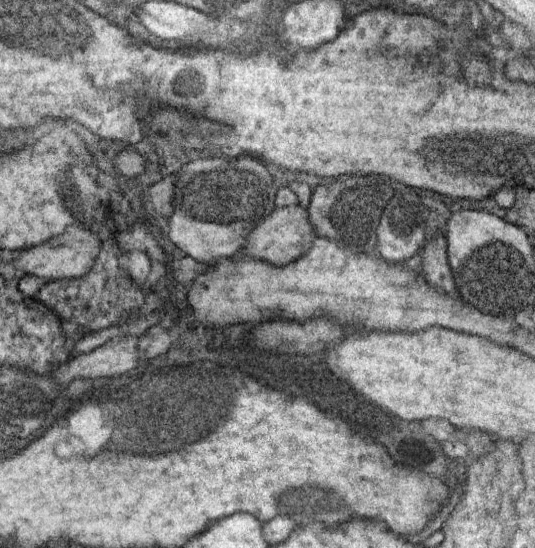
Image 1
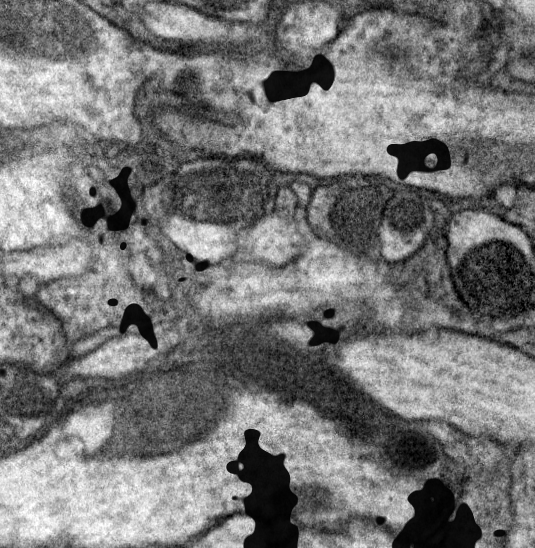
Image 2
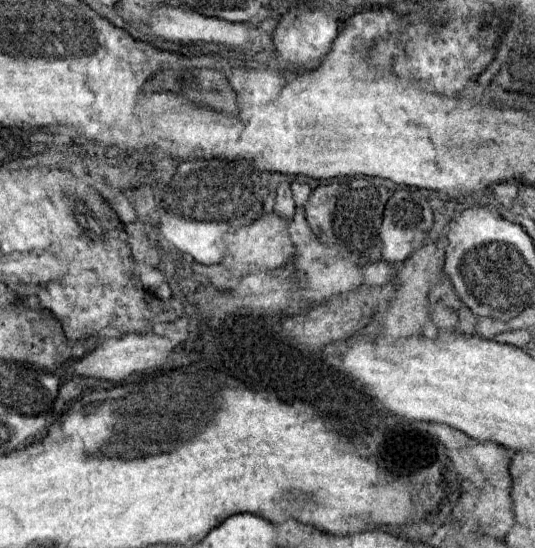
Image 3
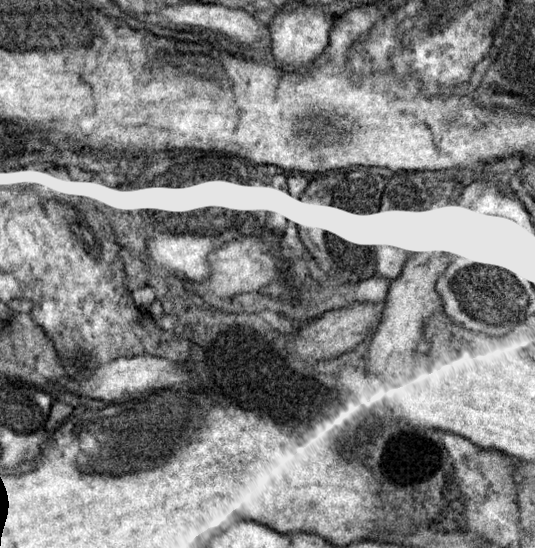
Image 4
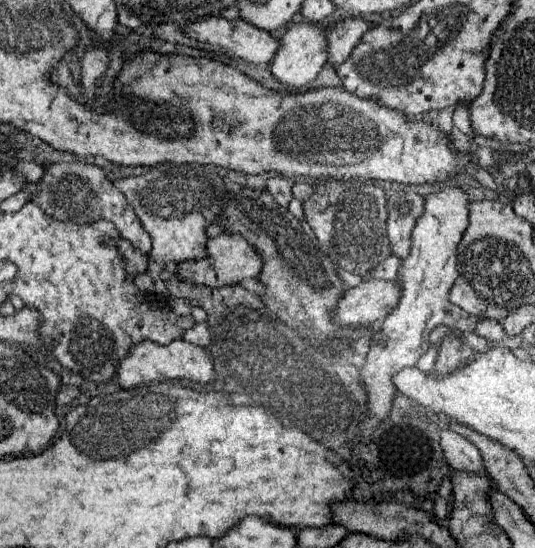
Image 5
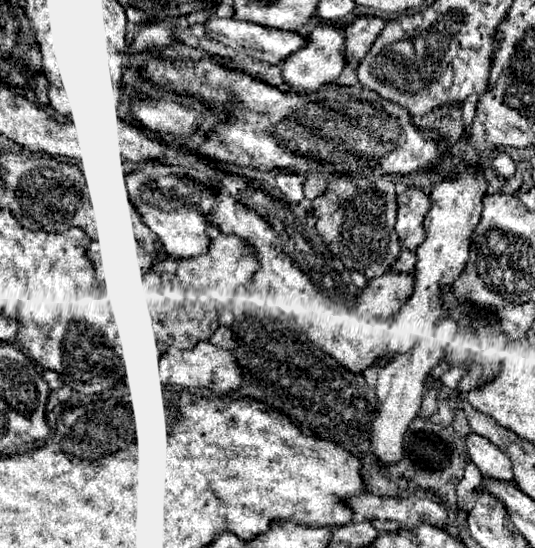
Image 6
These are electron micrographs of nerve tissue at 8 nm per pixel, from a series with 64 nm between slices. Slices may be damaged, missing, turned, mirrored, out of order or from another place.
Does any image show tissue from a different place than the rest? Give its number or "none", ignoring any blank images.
none

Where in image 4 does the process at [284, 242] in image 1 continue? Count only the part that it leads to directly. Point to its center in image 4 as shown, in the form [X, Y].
[241, 265]

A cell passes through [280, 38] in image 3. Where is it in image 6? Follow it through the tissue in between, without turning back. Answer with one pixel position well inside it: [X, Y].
[321, 63]

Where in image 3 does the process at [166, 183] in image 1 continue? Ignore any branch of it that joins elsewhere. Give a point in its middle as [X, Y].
[144, 197]

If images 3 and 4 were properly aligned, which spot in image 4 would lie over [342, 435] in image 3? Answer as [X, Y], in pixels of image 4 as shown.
[345, 444]

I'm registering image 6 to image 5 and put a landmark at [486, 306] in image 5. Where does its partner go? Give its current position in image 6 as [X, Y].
[495, 303]

